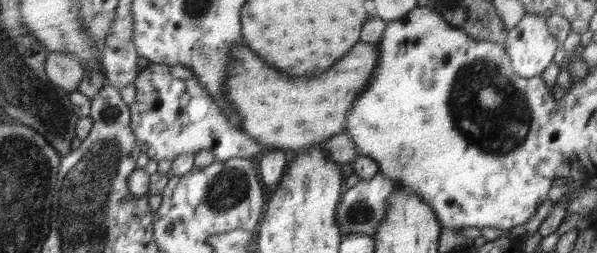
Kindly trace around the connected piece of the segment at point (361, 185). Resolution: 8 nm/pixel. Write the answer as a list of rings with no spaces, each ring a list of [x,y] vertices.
[[[378,173],[368,180],[360,179],[341,194],[336,209],[336,224],[342,236],[365,234],[374,236],[384,219],[396,186],[392,179]]]

